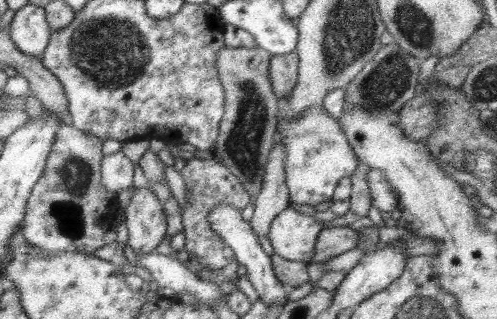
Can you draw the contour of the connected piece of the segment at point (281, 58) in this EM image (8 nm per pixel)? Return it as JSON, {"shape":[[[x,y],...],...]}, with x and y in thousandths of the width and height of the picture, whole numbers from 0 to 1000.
{"shape":[[[588,160],[577,172],[547,176],[541,204],[547,276],[561,304],[571,304],[588,285],[600,254],[602,172]]]}

